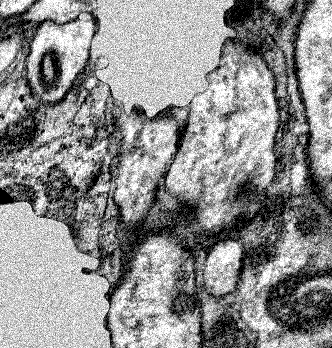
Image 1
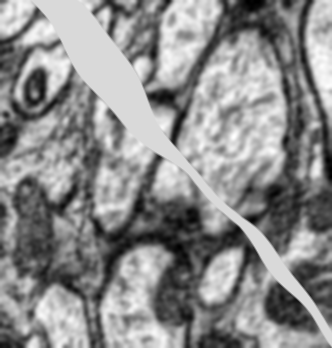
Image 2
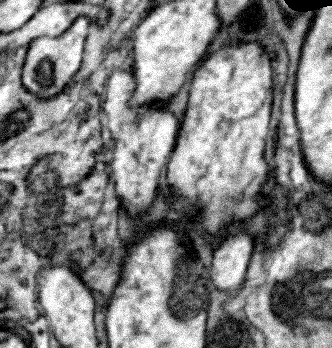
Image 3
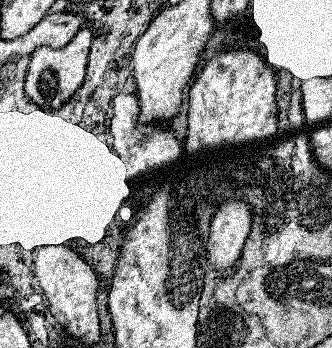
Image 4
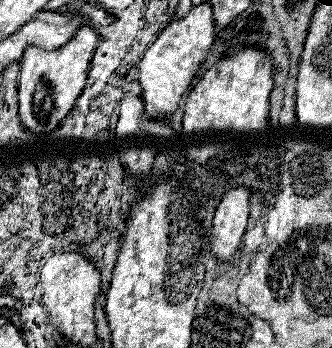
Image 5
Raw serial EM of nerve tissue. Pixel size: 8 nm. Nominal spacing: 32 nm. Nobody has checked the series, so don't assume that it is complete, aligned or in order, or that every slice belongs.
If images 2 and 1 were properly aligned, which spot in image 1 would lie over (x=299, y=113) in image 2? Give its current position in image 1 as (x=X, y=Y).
(x=286, y=119)

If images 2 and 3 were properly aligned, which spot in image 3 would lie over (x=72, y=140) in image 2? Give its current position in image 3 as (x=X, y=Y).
(x=88, y=126)

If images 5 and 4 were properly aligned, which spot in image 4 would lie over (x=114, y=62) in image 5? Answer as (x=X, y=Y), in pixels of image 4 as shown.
(x=105, y=57)

